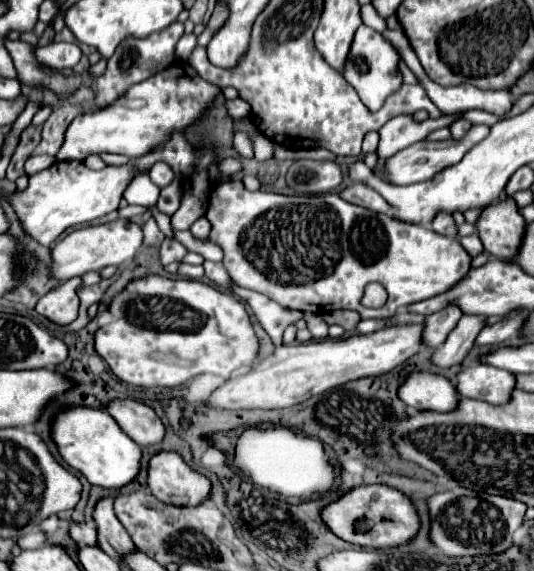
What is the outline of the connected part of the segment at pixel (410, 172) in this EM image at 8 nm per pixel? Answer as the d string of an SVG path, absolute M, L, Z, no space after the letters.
M474 124L464 138L460 140L454 140L454 138L448 138L448 140L442 140L442 142L432 142L432 140L424 140L424 142L416 142L408 148L404 148L402 152L394 154L392 158L386 160L384 164L384 174L386 174L386 180L390 184L416 184L416 182L424 182L424 180L430 180L434 176L434 172L438 170L444 170L452 164L458 164L462 160L462 156L474 146L478 144L480 140L484 140L490 132L490 126L486 124Z

